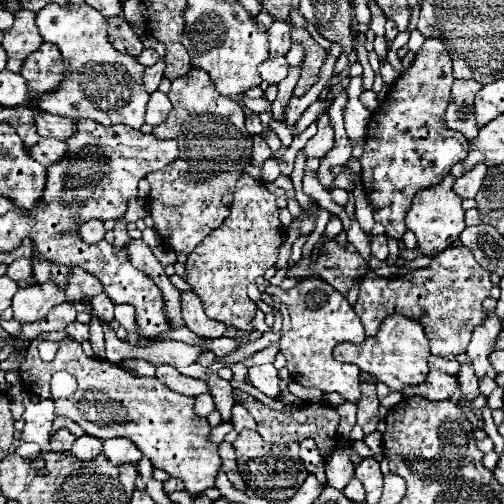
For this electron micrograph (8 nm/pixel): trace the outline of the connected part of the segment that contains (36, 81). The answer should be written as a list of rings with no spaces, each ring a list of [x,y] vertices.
[[[42,43],[40,49],[24,61],[20,75],[28,81],[30,91],[36,95],[58,89],[64,75],[64,63],[56,45]]]

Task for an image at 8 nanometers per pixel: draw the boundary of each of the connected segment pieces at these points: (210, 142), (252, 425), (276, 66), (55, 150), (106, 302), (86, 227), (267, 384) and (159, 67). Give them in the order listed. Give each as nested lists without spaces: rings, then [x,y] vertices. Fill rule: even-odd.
[[[190,69],[188,75],[174,79],[168,93],[172,111],[164,123],[154,127],[152,135],[174,139],[180,145],[180,157],[160,171],[150,173],[150,215],[160,239],[174,251],[190,255],[194,247],[212,233],[230,213],[222,197],[234,193],[236,181],[252,157],[252,135],[246,131],[244,109],[230,97],[214,89],[210,75],[202,69]]]
[[[236,403],[232,409],[232,421],[234,421],[234,429],[242,431],[242,429],[256,429],[256,421],[254,417],[248,413],[248,409],[244,409],[244,405]]]
[[[276,57],[276,59],[268,59],[260,65],[260,75],[264,81],[278,85],[284,77],[288,77],[288,61],[286,57]]]
[[[40,137],[40,141],[36,145],[32,145],[32,149],[26,149],[26,151],[34,161],[50,167],[66,153],[66,143],[56,141],[54,137]]]
[[[104,293],[96,295],[90,303],[92,303],[92,309],[94,309],[94,315],[96,317],[100,317],[106,323],[114,321],[114,303]]]
[[[92,219],[92,221],[88,221],[80,227],[80,237],[88,243],[98,243],[98,241],[104,239],[104,235],[106,235],[104,223],[98,221],[98,219]]]
[[[272,363],[250,367],[248,369],[248,381],[254,387],[258,387],[262,393],[266,393],[268,397],[280,395],[280,379],[278,379],[278,371]]]
[[[160,59],[156,65],[152,65],[152,67],[148,67],[146,71],[144,71],[144,87],[146,87],[146,91],[148,93],[154,93],[156,89],[158,89],[158,85],[160,85],[160,81],[162,81],[162,73],[164,73],[164,59]]]

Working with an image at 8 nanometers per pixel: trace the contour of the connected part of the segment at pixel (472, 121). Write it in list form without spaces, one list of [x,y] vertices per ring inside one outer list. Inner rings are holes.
[[[458,79],[452,87],[452,97],[446,109],[444,123],[450,129],[460,131],[466,139],[476,137],[478,125],[474,115],[474,97],[482,89],[482,85],[476,79]]]

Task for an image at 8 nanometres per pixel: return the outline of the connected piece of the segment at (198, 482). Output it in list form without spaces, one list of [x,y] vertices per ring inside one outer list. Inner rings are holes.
[[[60,339],[60,349],[54,357],[52,363],[44,363],[38,357],[38,349],[28,351],[22,359],[20,365],[20,377],[24,381],[26,391],[36,393],[42,399],[54,399],[56,403],[56,415],[68,417],[72,421],[76,421],[88,435],[100,437],[100,439],[112,439],[112,437],[126,437],[130,439],[150,461],[156,469],[166,471],[172,477],[178,477],[184,481],[184,487],[188,493],[192,495],[202,495],[206,489],[216,487],[216,475],[220,471],[220,455],[218,455],[218,445],[210,439],[210,425],[204,417],[198,417],[194,413],[194,401],[196,397],[184,397],[182,393],[170,391],[166,385],[162,385],[158,379],[154,377],[140,377],[134,375],[110,361],[104,359],[96,359],[96,357],[88,357],[84,355],[80,343],[70,341],[70,339]],[[56,371],[68,371],[70,375],[76,377],[78,381],[78,391],[66,399],[54,399],[50,393],[50,379]]]

